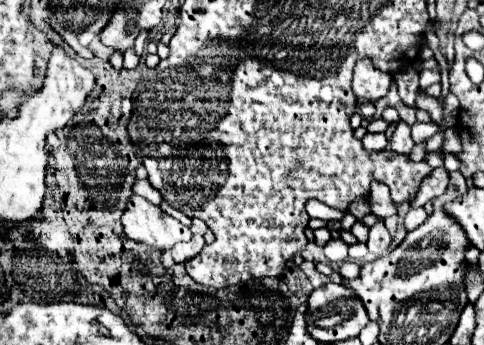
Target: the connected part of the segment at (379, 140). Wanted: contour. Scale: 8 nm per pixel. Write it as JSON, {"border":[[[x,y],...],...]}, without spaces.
{"border":[[[366,134],[362,138],[362,144],[366,150],[378,152],[378,150],[384,150],[388,146],[388,138],[386,138],[386,134]]]}

